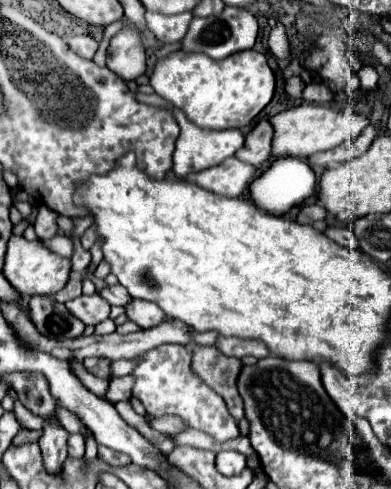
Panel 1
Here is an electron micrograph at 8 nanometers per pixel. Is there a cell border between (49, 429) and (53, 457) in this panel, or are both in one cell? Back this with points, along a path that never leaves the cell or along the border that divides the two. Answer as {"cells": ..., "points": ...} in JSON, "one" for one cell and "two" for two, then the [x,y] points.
{"cells":"one","points":[[52,447]]}

